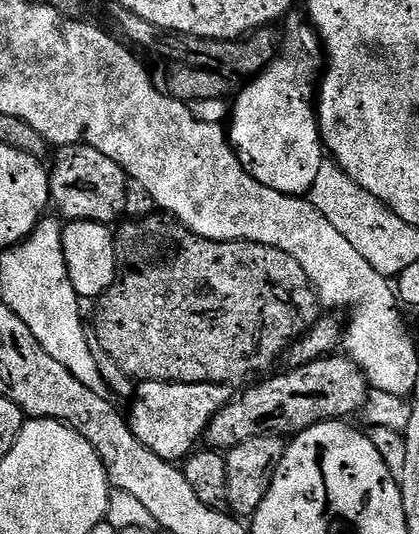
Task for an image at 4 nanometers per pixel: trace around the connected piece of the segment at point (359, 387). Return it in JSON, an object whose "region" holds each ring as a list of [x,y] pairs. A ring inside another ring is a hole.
{"region":[[[332,353],[327,356],[325,359],[318,359],[317,361],[313,361],[309,365],[301,365],[300,367],[293,367],[287,370],[284,370],[284,375],[275,375],[272,374],[270,377],[272,379],[267,379],[264,383],[259,383],[256,387],[251,387],[248,389],[244,395],[236,394],[234,398],[232,398],[231,402],[225,404],[225,406],[217,412],[217,414],[211,418],[209,421],[209,425],[207,426],[205,432],[205,443],[208,448],[211,449],[230,449],[235,447],[241,441],[249,441],[253,437],[261,437],[262,435],[281,435],[284,437],[294,436],[296,433],[300,431],[304,431],[305,429],[309,429],[313,425],[317,425],[318,423],[330,423],[332,421],[343,421],[348,417],[347,415],[351,415],[354,413],[362,412],[363,403],[367,399],[367,393],[369,390],[369,384],[367,382],[367,378],[365,377],[365,373],[361,370],[352,359],[344,357],[339,353]]]}

